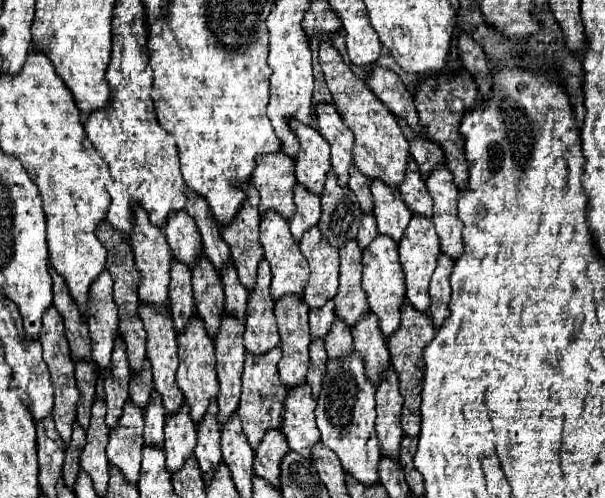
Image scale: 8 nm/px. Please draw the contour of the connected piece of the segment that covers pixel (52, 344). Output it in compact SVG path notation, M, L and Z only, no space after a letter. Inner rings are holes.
M51 305L45 315L43 315L43 327L39 333L39 341L43 345L43 359L49 367L51 373L51 381L55 387L55 405L53 405L53 419L55 419L55 427L61 435L61 439L65 441L65 445L69 445L71 439L71 423L75 421L75 409L77 409L77 401L79 401L79 391L75 385L75 363L71 359L69 353L69 345L65 339L65 327L63 327L63 319L57 313L57 309Z

